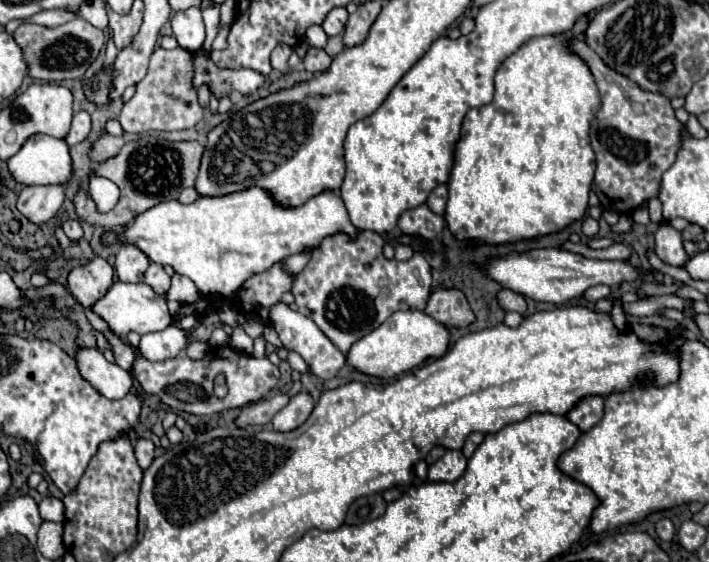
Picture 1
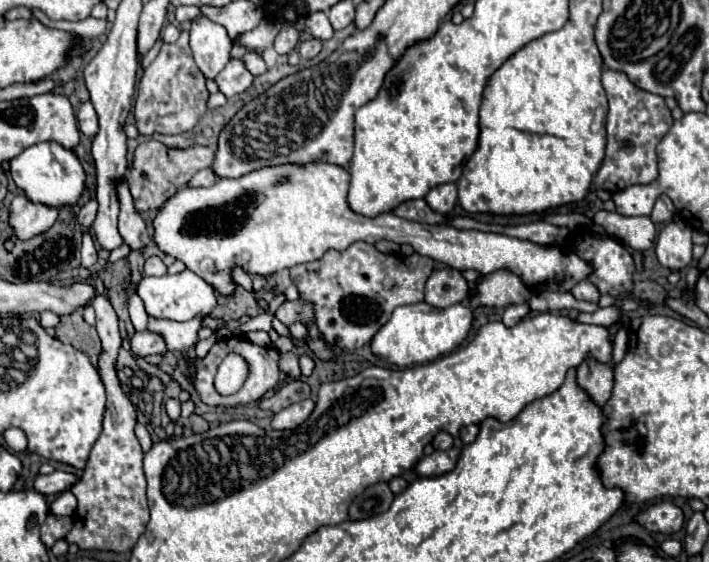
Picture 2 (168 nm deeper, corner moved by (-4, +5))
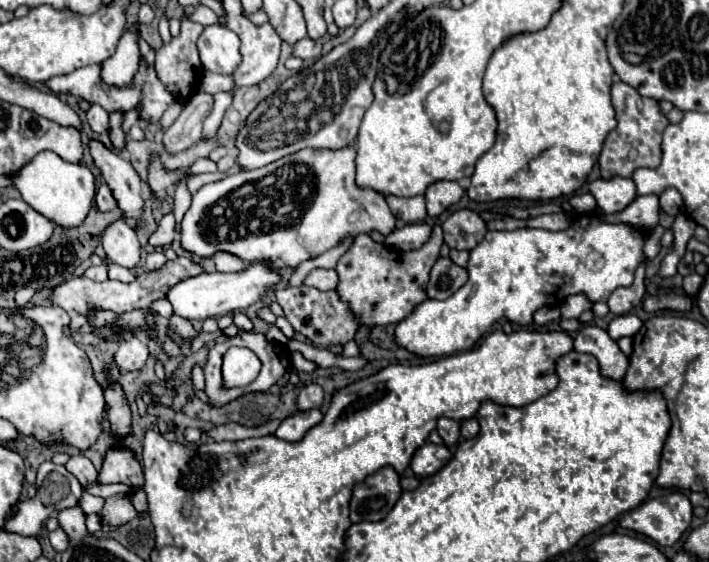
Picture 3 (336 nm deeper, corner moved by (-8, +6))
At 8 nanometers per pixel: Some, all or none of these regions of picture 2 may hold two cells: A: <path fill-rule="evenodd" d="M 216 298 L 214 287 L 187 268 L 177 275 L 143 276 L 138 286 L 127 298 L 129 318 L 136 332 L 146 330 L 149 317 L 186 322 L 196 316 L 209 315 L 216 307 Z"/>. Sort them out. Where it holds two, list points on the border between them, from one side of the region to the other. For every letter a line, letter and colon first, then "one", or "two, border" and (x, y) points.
A: two, border (136, 290), (144, 305), (145, 312), (149, 316)

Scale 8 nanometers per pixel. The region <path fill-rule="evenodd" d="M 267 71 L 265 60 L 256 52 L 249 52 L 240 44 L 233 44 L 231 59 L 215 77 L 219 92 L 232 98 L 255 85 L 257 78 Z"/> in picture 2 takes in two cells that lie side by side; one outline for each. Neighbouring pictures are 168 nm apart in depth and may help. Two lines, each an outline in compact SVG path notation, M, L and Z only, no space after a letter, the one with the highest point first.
M233 44L231 50L231 58L238 58L245 63L245 67L253 73L256 78L262 77L267 71L265 60L256 52L249 52L247 48L241 47L240 44Z
M231 58L224 69L215 77L219 92L226 98L232 98L247 91L255 85L257 78L245 67L238 58Z

